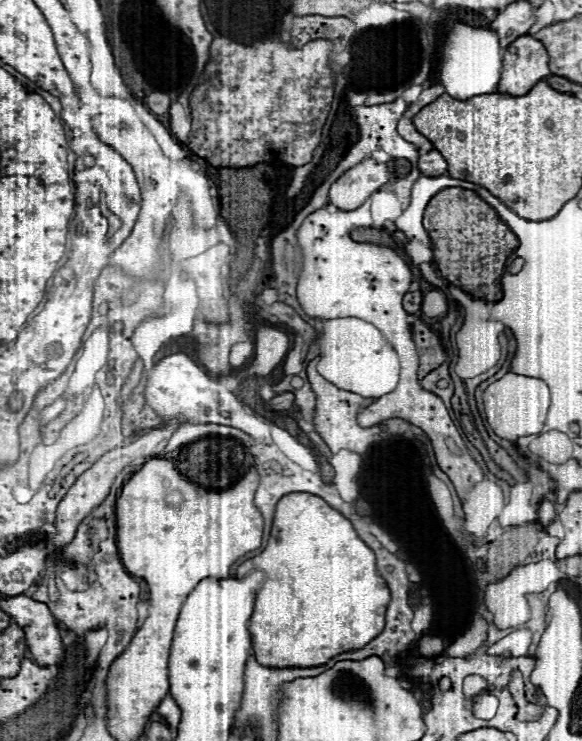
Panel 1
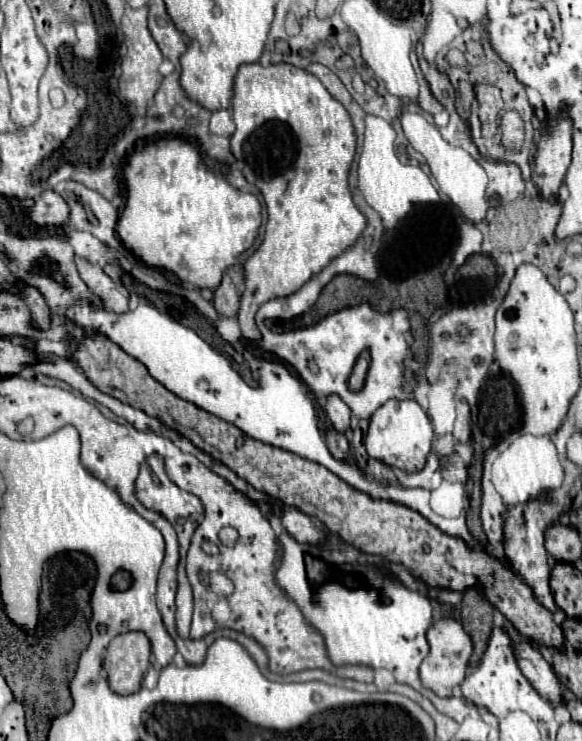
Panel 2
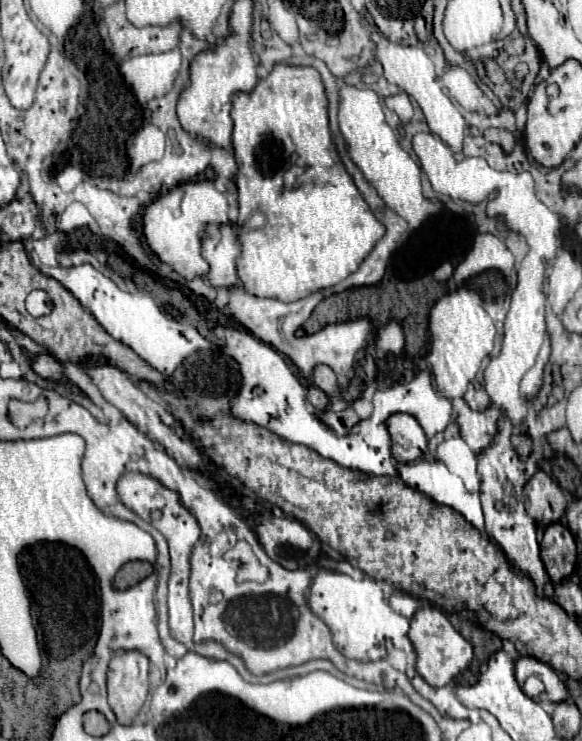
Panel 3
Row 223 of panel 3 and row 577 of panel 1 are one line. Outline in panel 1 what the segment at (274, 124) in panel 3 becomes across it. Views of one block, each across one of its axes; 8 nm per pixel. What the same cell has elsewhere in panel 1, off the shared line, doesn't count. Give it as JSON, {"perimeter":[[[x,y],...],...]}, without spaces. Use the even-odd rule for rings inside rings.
{"perimeter":[[[306,492],[284,496],[276,506],[268,544],[266,556],[256,556],[238,568],[238,578],[254,570],[264,572],[266,578],[256,594],[256,608],[250,618],[250,634],[258,664],[276,670],[322,666],[342,652],[364,648],[382,632],[390,590],[376,572],[374,552],[358,538],[350,520],[330,508],[322,498]]]}

